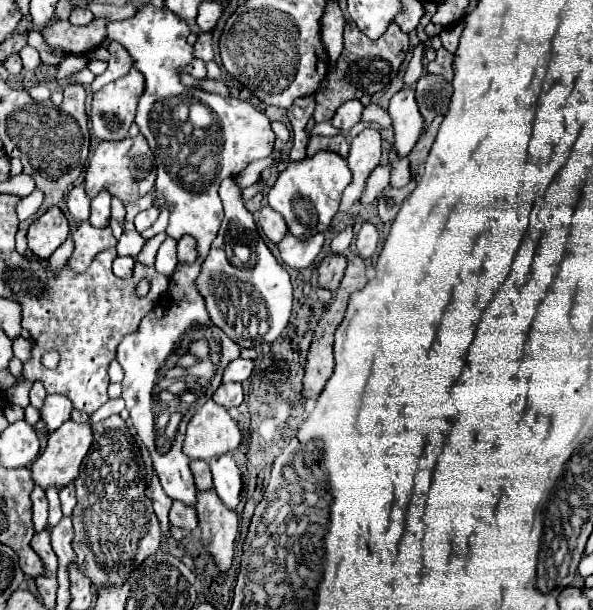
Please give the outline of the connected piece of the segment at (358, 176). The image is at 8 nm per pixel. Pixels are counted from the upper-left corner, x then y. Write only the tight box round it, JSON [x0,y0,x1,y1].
[339,129,381,213]

